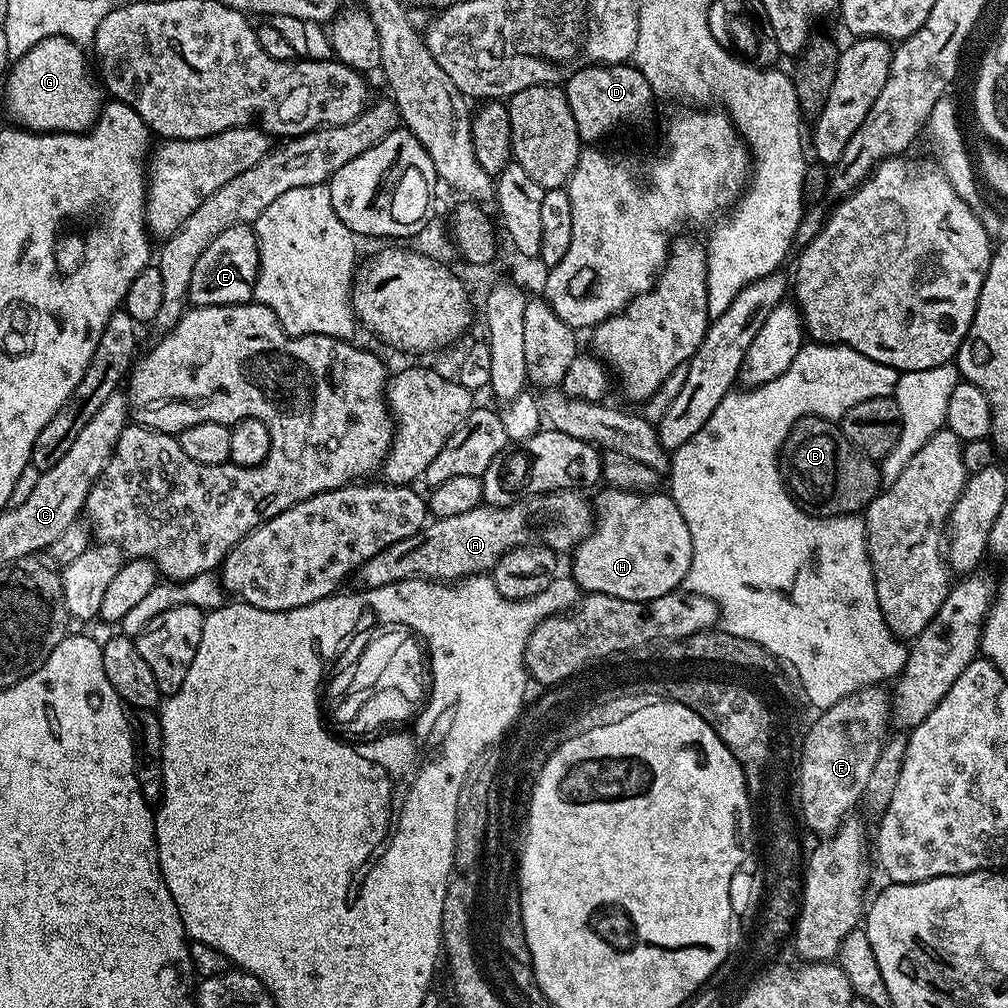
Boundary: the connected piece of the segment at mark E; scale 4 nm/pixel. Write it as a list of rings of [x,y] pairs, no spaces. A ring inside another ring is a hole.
[[[236,224],[218,234],[218,238],[214,238],[210,246],[202,250],[190,278],[188,300],[201,308],[215,304],[249,303],[256,290],[256,275],[259,269],[260,255],[255,231],[251,227]]]

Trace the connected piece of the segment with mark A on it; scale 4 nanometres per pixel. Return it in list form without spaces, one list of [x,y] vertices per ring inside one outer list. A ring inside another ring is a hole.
[[[583,491],[547,492],[546,494],[534,494],[523,496],[520,500],[508,504],[504,508],[481,506],[474,510],[466,510],[466,514],[454,514],[441,520],[433,519],[425,523],[424,527],[413,536],[402,538],[386,550],[374,554],[360,567],[358,579],[364,588],[377,588],[378,586],[390,586],[394,582],[403,580],[439,580],[441,582],[455,582],[464,580],[468,576],[478,576],[491,573],[492,568],[510,550],[524,548],[528,544],[542,544],[551,548],[557,554],[571,553],[577,544],[585,540],[594,527],[594,508]]]

